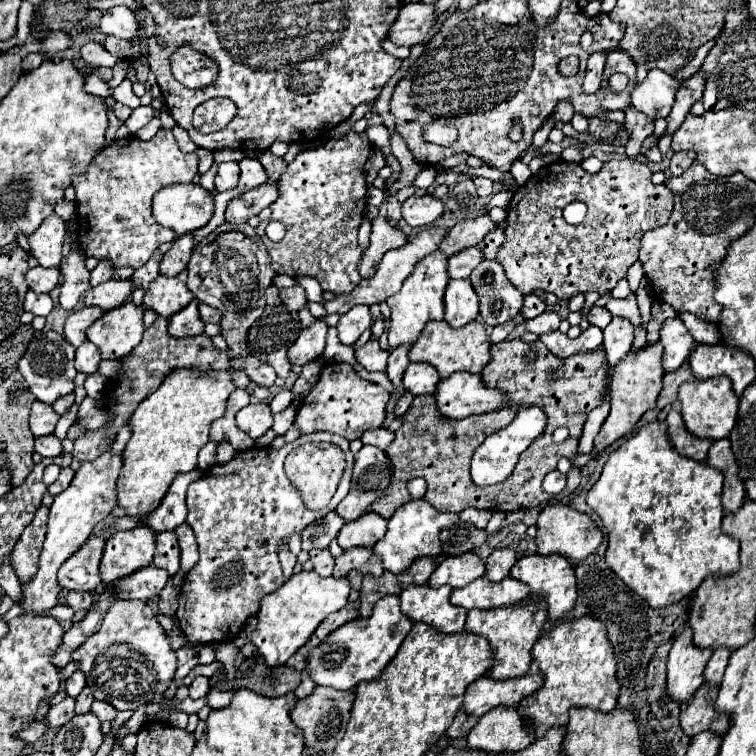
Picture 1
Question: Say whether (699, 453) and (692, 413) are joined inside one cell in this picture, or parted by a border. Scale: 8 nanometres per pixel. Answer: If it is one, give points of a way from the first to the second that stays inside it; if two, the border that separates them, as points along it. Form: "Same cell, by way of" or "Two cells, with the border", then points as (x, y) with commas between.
Two cells, with the border (678, 405), (687, 430), (693, 436), (710, 438), (713, 441)

